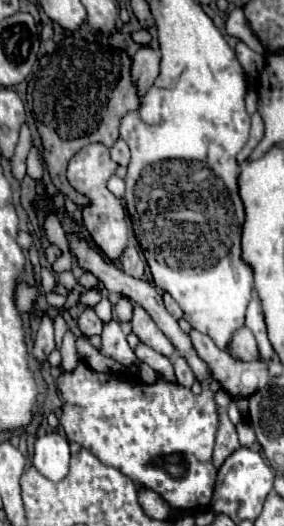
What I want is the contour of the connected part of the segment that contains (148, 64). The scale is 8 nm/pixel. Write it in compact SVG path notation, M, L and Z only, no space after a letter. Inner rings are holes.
M141 46L133 56L131 64L131 80L137 86L139 98L145 96L145 92L153 86L157 76L159 76L159 54L149 46Z

